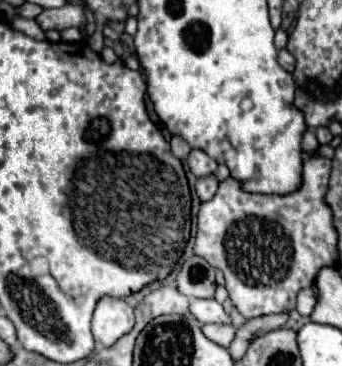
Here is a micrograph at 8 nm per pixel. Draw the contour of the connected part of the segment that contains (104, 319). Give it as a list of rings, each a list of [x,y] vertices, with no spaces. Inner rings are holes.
[[[102,297],[96,303],[94,319],[92,319],[92,333],[94,339],[100,341],[104,347],[114,345],[124,333],[128,333],[134,325],[134,309],[116,297]]]

